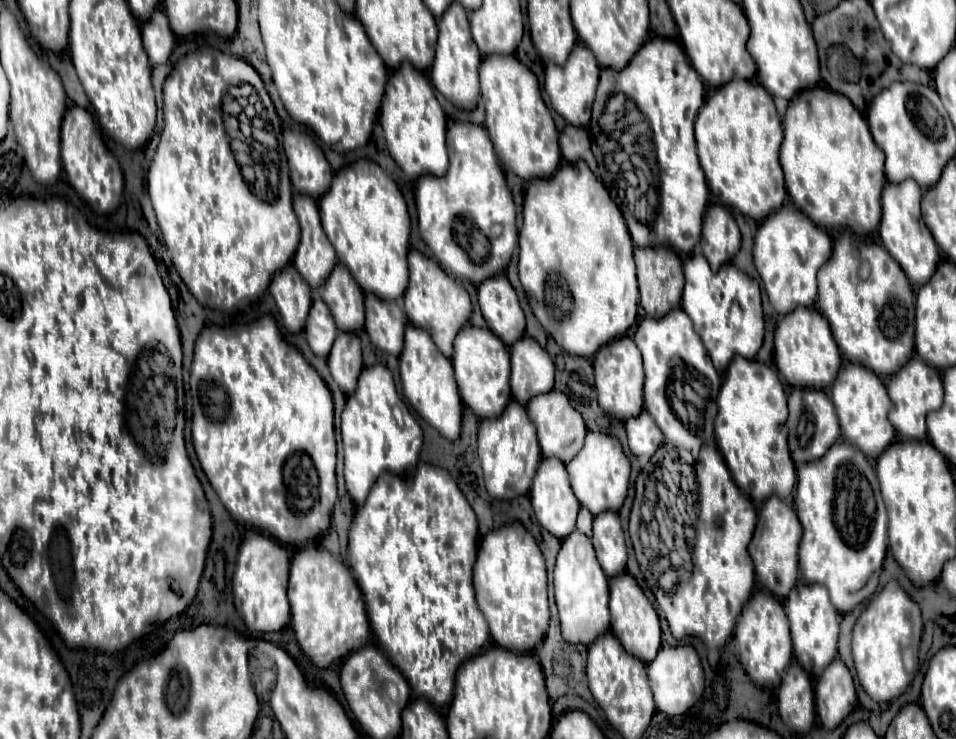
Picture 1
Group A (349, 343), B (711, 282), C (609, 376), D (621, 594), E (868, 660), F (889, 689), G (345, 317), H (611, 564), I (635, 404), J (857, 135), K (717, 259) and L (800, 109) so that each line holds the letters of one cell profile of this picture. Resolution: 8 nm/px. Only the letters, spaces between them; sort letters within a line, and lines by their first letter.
A
B
C I
D
E F
G
H
J L
K

